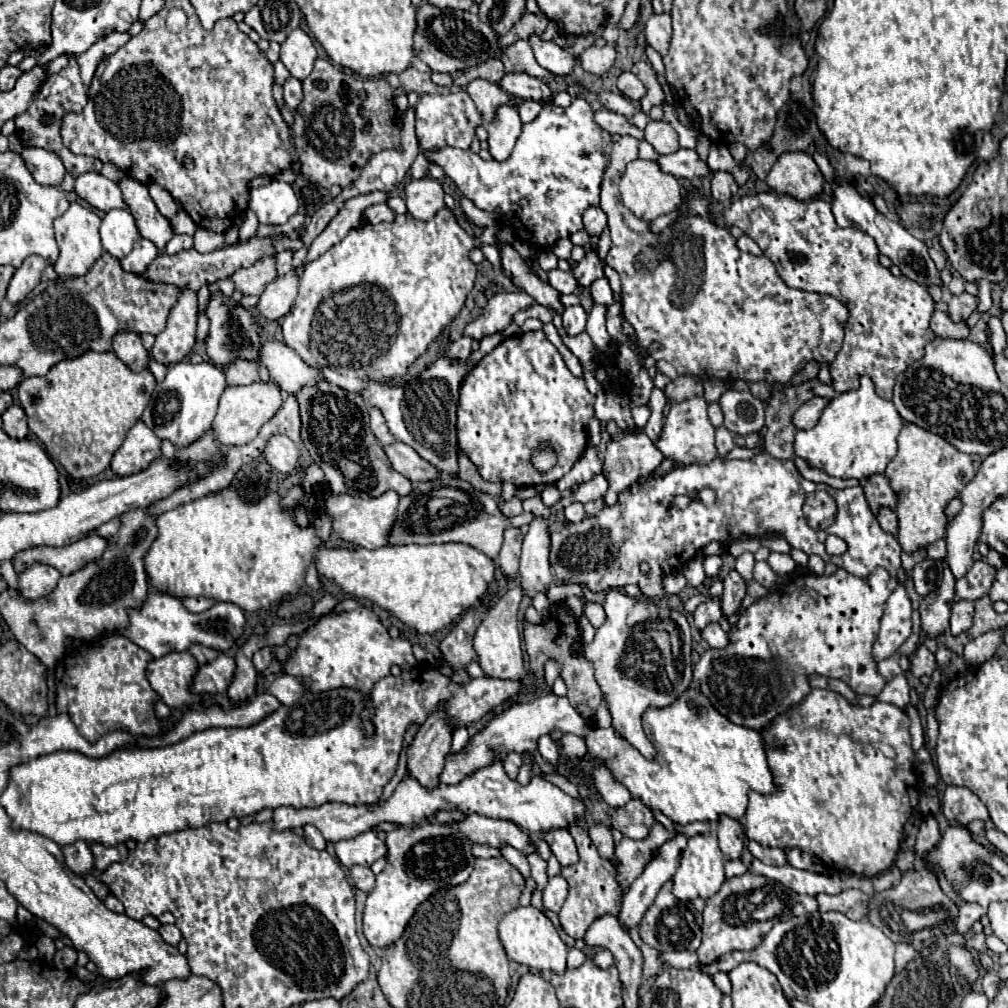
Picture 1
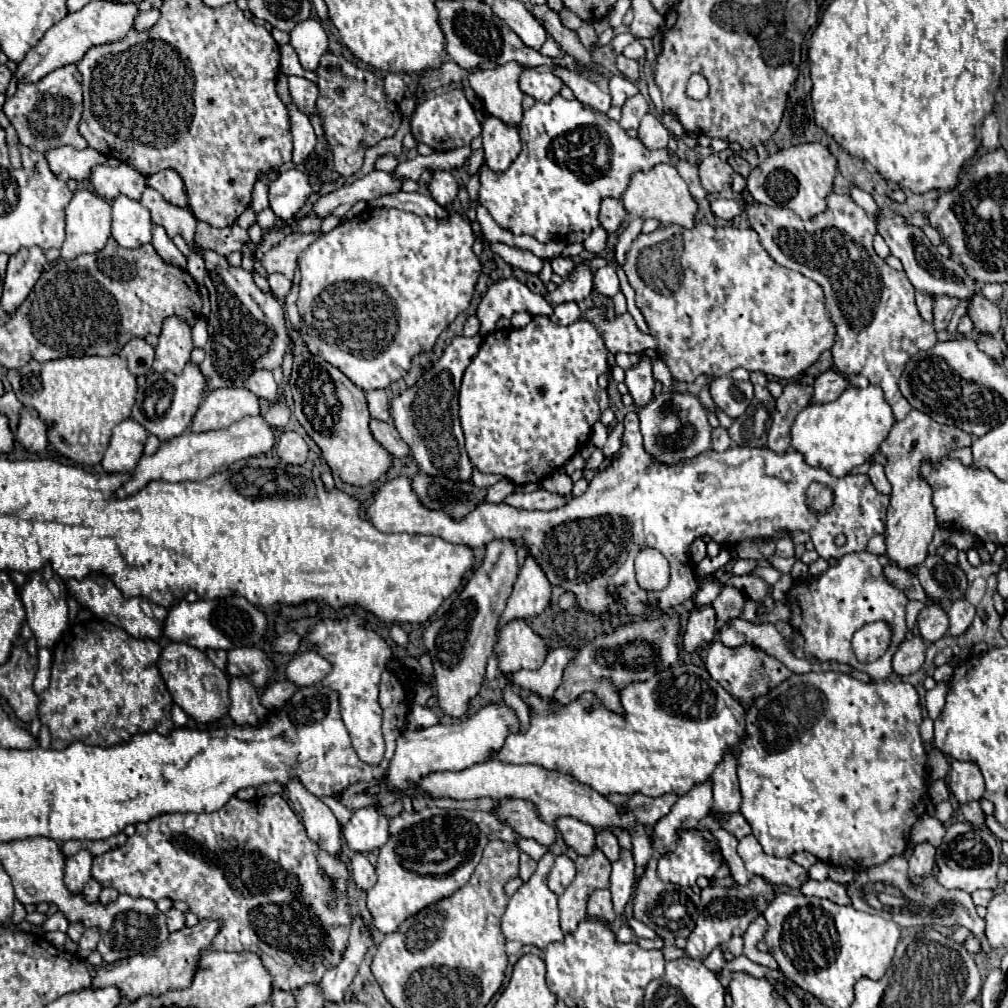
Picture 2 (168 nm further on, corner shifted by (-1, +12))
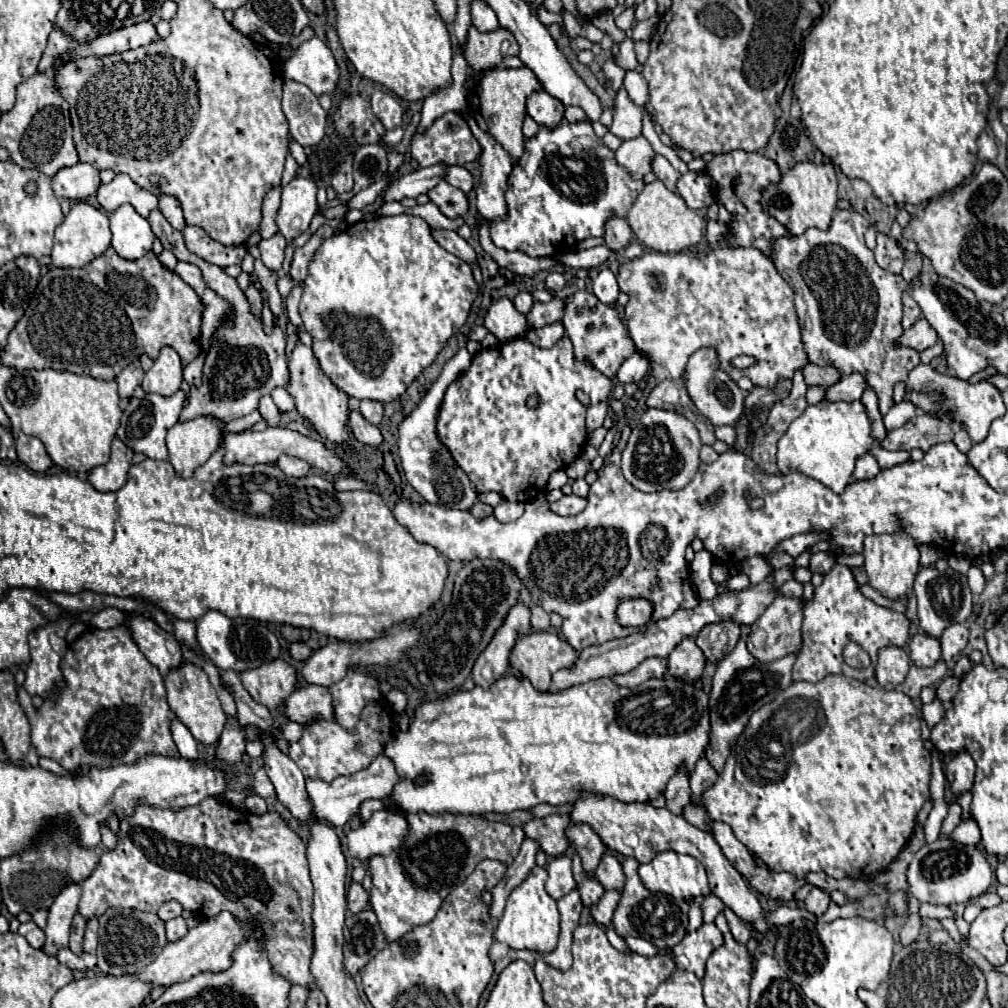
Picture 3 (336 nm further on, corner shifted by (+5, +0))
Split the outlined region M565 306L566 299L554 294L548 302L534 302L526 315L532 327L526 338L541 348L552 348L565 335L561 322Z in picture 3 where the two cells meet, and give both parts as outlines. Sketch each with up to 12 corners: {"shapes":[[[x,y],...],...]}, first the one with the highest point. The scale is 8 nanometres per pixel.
{"shapes":[[[553,294],[534,302],[527,313],[532,328],[560,322],[566,299]],[[562,322],[532,328],[526,338],[552,348],[565,335]]]}

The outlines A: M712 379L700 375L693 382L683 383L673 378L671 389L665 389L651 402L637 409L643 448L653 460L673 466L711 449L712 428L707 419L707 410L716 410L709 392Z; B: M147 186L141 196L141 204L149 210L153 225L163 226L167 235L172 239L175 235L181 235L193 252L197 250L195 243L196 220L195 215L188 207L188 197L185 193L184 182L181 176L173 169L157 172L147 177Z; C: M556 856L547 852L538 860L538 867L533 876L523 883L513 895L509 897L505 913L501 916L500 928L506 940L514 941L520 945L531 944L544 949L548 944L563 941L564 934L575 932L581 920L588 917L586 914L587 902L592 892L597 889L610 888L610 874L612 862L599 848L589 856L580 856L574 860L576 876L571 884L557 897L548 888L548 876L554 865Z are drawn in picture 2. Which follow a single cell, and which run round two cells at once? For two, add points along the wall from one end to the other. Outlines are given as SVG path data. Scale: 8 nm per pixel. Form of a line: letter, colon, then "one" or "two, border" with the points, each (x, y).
A: two, border (669, 389), (674, 392), (688, 392), (692, 394), (706, 411)
B: two, border (148, 185), (154, 187), (169, 202), (180, 207), (187, 207)
C: two, border (558, 897), (559, 927), (564, 933)

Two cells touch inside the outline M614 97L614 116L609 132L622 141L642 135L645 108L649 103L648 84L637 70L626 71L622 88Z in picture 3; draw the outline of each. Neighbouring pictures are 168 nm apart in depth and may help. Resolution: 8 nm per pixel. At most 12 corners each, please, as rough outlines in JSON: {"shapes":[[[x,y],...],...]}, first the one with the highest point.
{"shapes":[[[637,70],[626,71],[623,87],[639,107],[649,103],[648,84]],[[625,88],[614,97],[609,132],[622,141],[642,135],[645,108]]]}

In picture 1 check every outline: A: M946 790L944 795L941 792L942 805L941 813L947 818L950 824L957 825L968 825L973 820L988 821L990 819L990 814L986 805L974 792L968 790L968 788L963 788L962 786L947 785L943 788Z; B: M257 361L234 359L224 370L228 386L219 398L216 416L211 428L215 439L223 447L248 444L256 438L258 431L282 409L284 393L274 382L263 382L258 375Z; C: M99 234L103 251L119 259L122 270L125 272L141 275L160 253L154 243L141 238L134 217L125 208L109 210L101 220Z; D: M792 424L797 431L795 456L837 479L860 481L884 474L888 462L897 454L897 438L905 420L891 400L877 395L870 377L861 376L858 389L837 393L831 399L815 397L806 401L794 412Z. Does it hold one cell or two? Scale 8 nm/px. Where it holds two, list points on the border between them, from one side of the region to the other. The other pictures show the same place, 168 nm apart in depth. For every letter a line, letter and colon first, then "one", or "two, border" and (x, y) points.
A: one
B: two, border (260, 381), (244, 384), (228, 385)
C: two, border (140, 237), (132, 244), (129, 253), (118, 258)
D: two, border (830, 399), (823, 408), (819, 419), (811, 428), (797, 431)

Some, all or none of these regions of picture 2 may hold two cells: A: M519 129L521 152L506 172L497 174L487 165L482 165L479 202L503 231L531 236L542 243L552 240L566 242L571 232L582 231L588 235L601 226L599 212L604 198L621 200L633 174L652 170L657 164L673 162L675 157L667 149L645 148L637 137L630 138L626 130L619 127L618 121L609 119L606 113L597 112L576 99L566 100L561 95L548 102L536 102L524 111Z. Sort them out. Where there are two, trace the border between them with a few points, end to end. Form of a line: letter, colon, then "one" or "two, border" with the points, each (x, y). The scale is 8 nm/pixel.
A: one

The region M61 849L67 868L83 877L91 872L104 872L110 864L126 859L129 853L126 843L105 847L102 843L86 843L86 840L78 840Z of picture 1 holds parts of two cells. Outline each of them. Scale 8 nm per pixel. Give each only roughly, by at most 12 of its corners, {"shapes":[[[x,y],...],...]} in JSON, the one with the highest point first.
{"shapes":[[[86,840],[61,847],[65,865],[83,877],[94,872]],[[91,843],[94,872],[128,857],[126,843],[105,847]]]}

